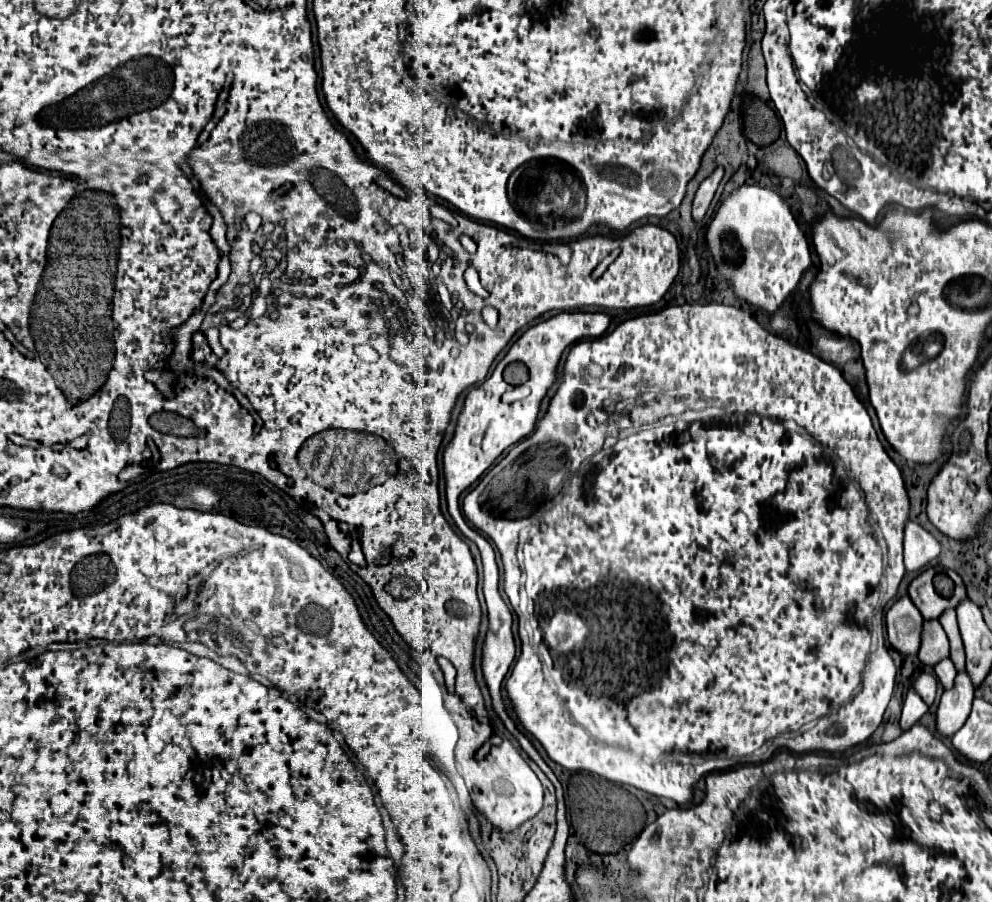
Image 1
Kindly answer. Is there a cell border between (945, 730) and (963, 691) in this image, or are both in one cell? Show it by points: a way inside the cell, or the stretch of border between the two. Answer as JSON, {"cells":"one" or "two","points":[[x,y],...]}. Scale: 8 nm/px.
{"cells":"one","points":[[951,721]]}

